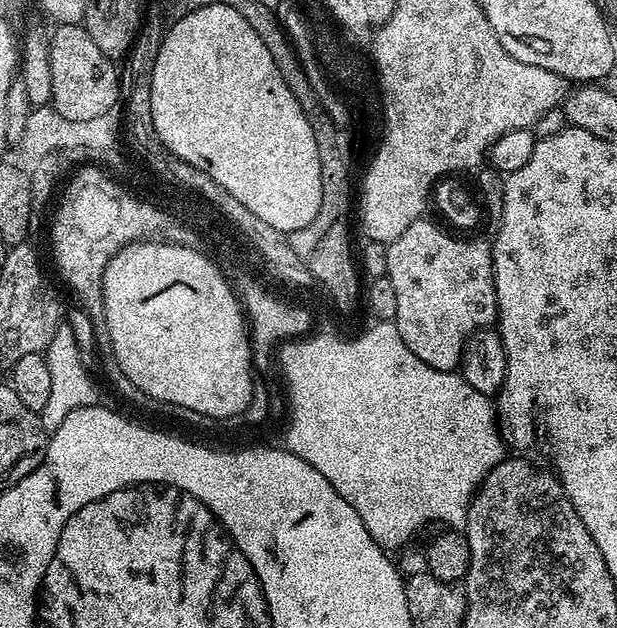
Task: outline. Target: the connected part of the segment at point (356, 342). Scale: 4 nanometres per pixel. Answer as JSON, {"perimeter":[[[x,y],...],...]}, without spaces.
{"perimeter":[[[376,322],[371,325],[373,328],[365,330],[361,336],[356,336],[353,340],[339,340],[336,336],[312,336],[305,335],[303,338],[293,338],[280,345],[278,349],[278,368],[284,371],[284,380],[288,383],[286,389],[286,404],[291,410],[292,421],[288,424],[288,441],[286,447],[289,452],[293,452],[302,462],[310,462],[354,510],[358,510],[358,518],[370,530],[370,538],[385,550],[400,548],[423,524],[428,524],[431,520],[441,520],[441,525],[452,530],[460,530],[467,525],[468,508],[472,505],[472,498],[476,495],[476,489],[480,483],[490,474],[494,466],[498,466],[501,460],[505,459],[506,441],[501,433],[498,423],[498,413],[493,401],[486,394],[478,394],[470,382],[466,382],[459,371],[434,370],[434,366],[426,366],[406,342],[402,342],[402,334],[398,334],[395,323]]]}

